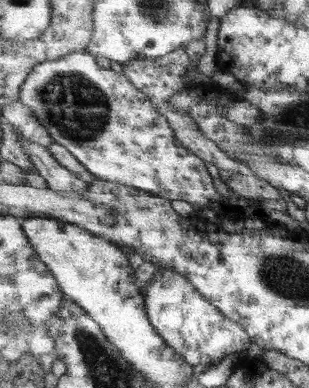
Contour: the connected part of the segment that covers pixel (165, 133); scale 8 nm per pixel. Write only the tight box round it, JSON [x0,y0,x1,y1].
[20,50,287,225]

